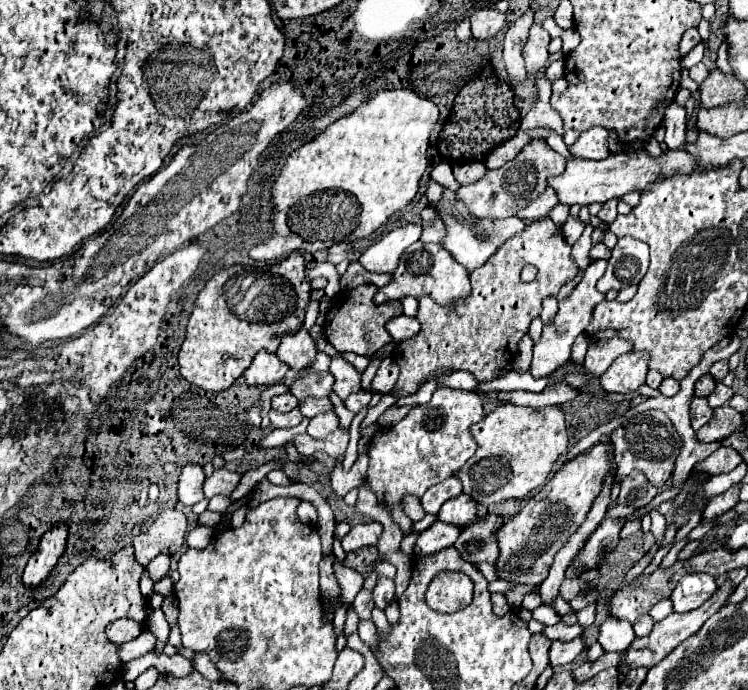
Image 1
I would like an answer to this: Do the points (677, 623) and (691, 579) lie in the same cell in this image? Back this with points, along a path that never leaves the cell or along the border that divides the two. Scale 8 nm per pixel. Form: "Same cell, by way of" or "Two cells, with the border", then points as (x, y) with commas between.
Two cells, with the border (673, 611), (679, 613), (691, 612), (705, 604), (718, 589)

